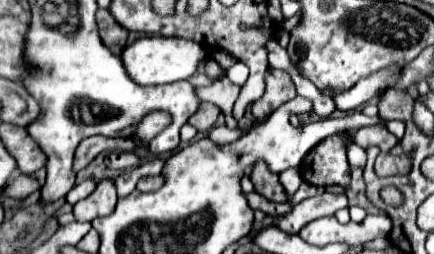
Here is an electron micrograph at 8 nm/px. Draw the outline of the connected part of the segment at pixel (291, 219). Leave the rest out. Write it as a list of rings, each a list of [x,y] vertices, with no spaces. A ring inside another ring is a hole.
[[[323,192],[321,196],[307,198],[301,204],[293,206],[289,214],[277,220],[277,226],[287,234],[297,234],[305,224],[323,216],[333,216],[337,210],[345,206],[347,206],[347,196],[335,196],[335,194]]]

